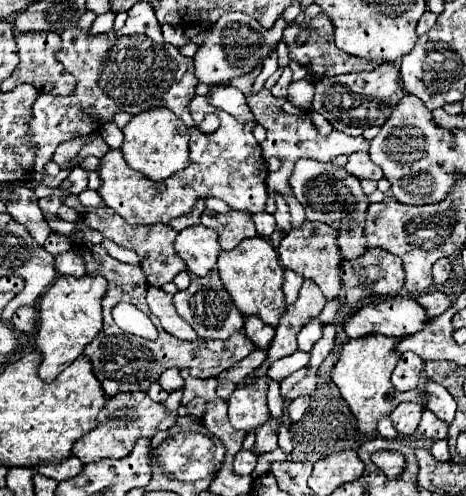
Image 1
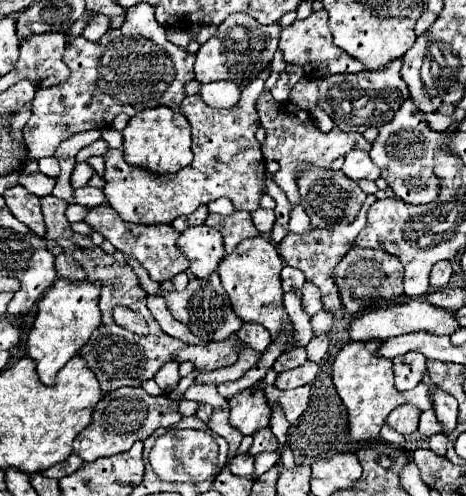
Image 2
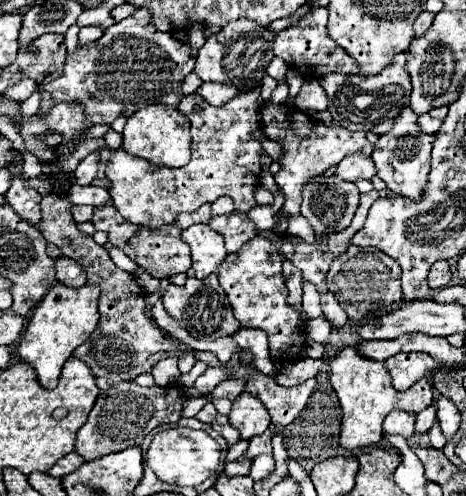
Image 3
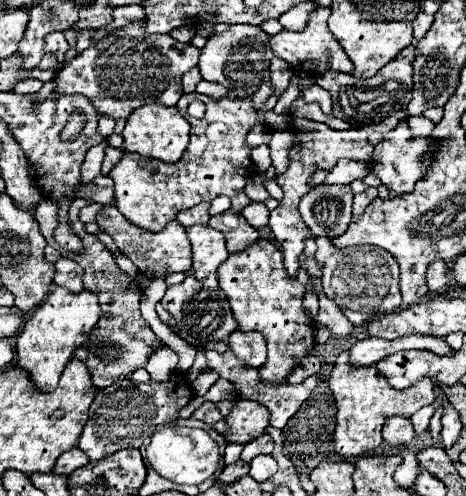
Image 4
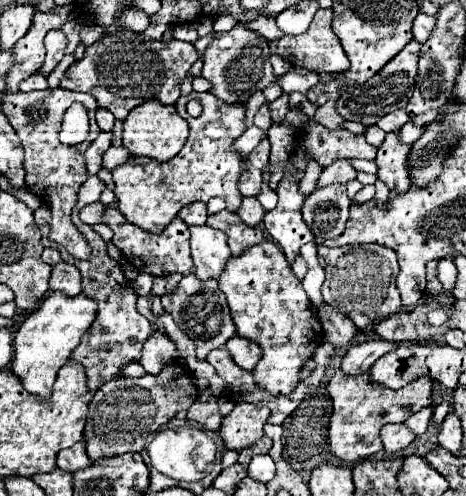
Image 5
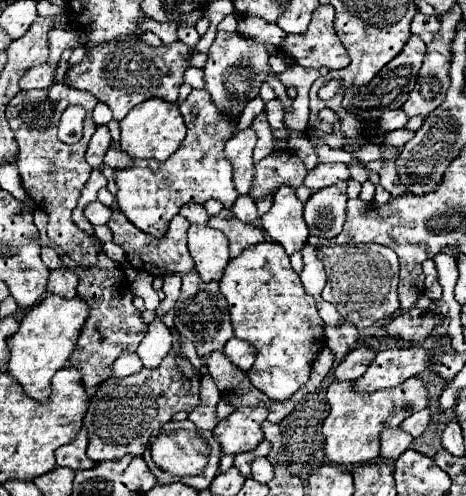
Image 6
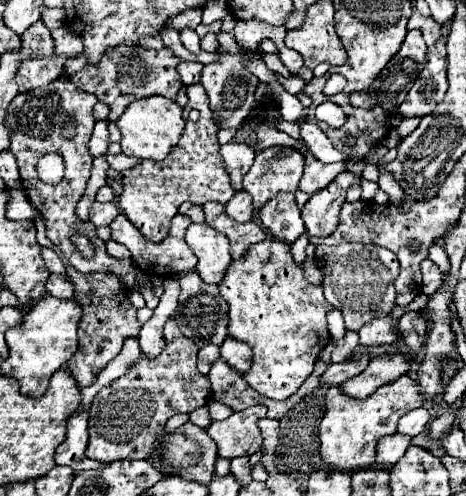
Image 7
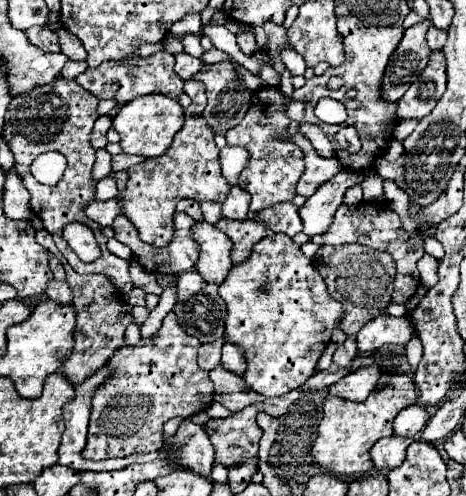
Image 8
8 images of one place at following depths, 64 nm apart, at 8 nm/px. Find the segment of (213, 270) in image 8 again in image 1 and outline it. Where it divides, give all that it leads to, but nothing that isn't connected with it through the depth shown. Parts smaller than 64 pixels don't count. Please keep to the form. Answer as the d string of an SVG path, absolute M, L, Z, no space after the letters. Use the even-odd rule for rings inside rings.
M202 224L182 230L174 242L174 248L180 258L184 258L188 270L196 276L206 276L216 266L222 252L216 232Z

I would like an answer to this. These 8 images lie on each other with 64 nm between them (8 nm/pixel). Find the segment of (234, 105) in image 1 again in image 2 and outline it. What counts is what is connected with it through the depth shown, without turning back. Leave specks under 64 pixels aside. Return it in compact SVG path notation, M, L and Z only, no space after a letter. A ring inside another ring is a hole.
M210 82L202 84L200 96L216 108L228 108L234 106L236 100L240 100L240 88L234 82Z

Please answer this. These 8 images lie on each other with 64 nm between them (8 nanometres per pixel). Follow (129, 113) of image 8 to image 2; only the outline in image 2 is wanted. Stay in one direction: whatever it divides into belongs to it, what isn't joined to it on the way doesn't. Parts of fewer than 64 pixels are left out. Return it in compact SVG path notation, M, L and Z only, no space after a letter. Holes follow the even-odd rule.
M168 106L142 110L140 114L132 116L128 126L122 130L122 136L124 136L126 162L148 168L158 174L178 172L186 164L190 164L194 156L190 150L190 124L186 116L180 112L174 112Z

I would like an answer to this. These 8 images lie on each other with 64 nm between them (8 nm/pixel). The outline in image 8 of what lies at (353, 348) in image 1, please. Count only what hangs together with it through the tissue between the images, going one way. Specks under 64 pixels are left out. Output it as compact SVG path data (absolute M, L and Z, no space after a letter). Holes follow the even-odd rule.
M396 374L396 378L380 390L380 394L370 394L362 404L328 396L324 400L324 416L318 426L318 438L310 450L314 462L338 478L366 476L366 472L372 470L368 454L372 444L384 436L392 436L392 420L402 408L416 404L416 398L416 386L408 374Z

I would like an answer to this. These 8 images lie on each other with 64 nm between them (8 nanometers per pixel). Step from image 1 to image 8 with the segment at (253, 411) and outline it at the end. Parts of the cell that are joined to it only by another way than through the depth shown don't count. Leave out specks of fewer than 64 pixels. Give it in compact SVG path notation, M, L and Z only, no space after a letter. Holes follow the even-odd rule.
M252 404L226 418L214 418L206 422L204 428L216 452L216 464L230 468L232 464L242 464L244 460L258 456L262 432L256 424L256 414L260 410L260 404Z

